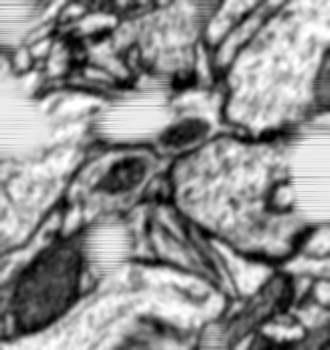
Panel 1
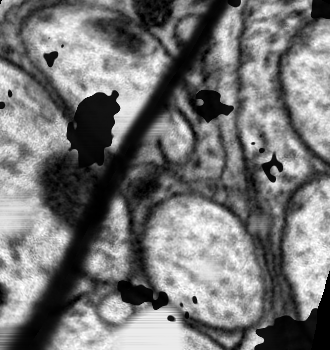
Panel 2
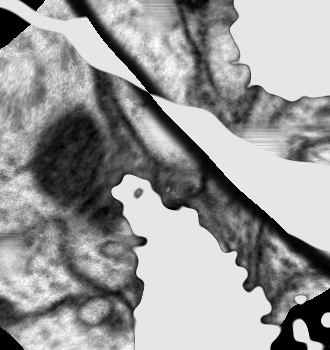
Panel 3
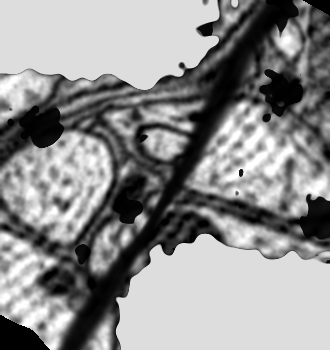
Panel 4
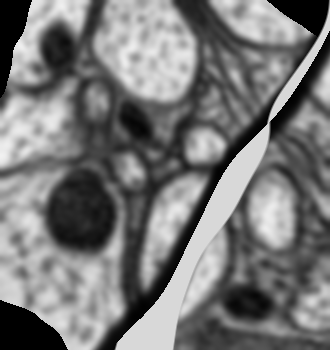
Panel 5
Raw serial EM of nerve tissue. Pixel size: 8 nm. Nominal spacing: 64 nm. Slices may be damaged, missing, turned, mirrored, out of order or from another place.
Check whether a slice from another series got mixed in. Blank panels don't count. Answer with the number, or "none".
1

